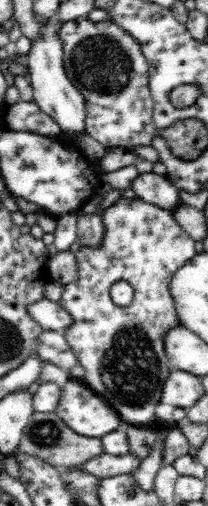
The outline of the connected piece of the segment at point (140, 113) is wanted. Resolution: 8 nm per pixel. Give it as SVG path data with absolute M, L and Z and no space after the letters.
M88 16L79 17L79 19L73 19L73 21L67 21L66 23L61 24L58 29L58 38L63 48L63 61L67 77L75 86L75 89L78 89L81 92L81 95L85 98L85 125L87 133L108 149L113 149L113 147L123 147L124 149L133 151L136 147L151 147L151 145L153 145L153 139L160 136L160 129L157 128L155 122L153 122L154 103L152 100L151 88L149 88L149 67L151 65L149 65L147 56L145 56L143 50L141 50L139 40L129 34L125 28L111 20L91 21Z

